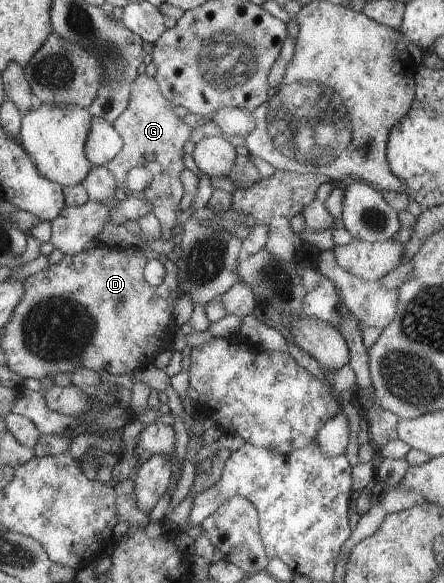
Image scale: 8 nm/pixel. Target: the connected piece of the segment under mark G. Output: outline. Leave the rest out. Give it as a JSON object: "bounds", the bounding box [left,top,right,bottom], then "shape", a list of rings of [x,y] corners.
{"bounds":[104,74,192,241],"shape":[[[140,74],[133,81],[129,106],[112,123],[122,136],[123,148],[104,165],[116,178],[117,187],[151,205],[152,213],[161,223],[164,241],[170,240],[180,199],[185,194],[180,174],[187,169],[182,157],[185,154],[184,144],[190,139],[192,131],[183,118],[174,115],[174,107],[162,95],[154,76]]]}

